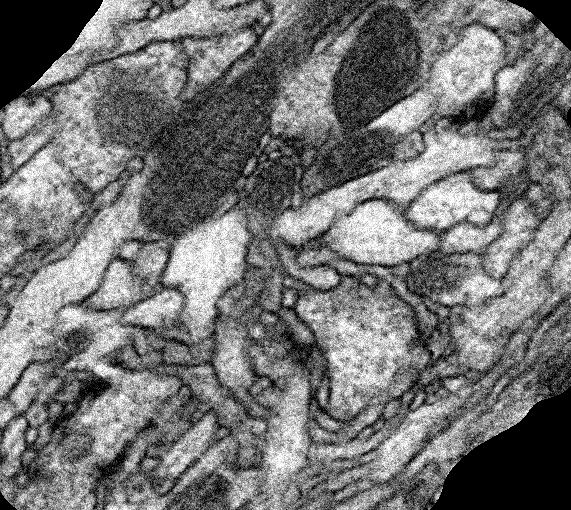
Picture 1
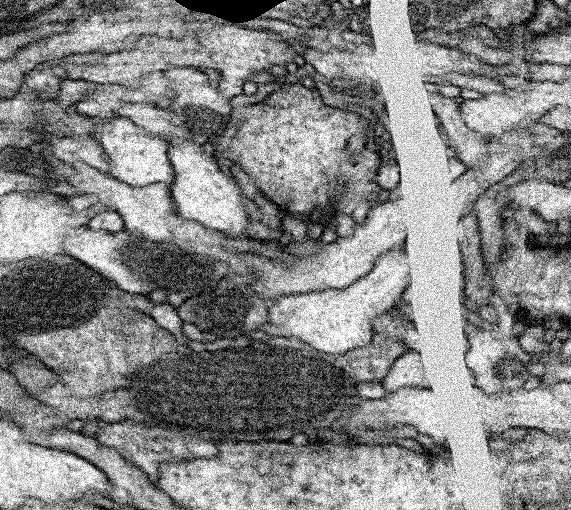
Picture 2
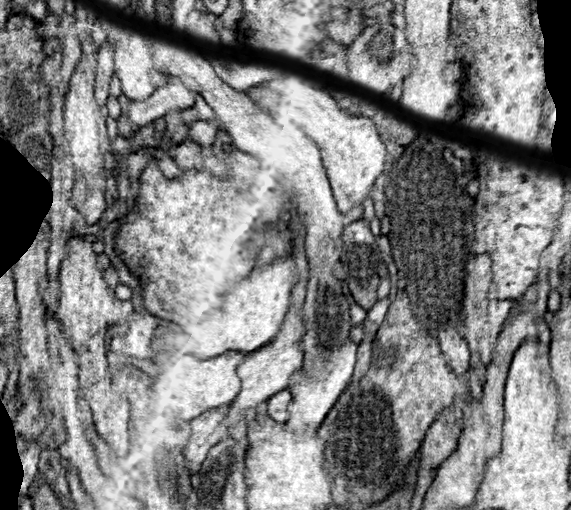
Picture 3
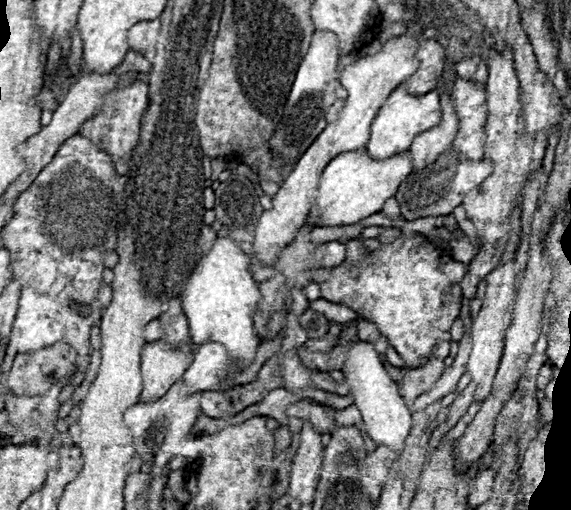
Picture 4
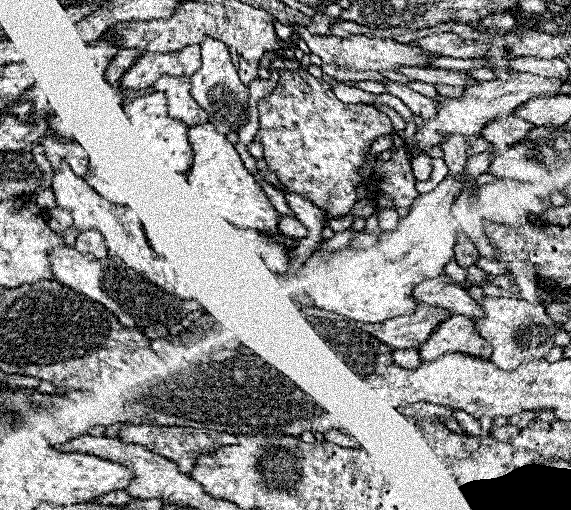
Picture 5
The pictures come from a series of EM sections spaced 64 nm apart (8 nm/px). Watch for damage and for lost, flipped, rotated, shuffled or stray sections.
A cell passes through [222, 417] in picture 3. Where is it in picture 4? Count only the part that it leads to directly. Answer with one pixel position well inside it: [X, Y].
[430, 53]

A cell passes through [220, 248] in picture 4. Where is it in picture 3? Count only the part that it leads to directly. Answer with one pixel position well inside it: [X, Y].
[353, 155]

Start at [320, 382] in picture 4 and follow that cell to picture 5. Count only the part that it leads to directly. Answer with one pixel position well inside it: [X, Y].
[422, 165]

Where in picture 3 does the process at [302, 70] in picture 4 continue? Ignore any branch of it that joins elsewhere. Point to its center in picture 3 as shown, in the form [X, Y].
[327, 372]

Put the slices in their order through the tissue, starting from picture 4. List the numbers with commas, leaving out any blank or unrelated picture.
4, 1, 5, 2, 3

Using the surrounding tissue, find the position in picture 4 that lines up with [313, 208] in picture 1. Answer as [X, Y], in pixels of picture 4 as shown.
[284, 201]

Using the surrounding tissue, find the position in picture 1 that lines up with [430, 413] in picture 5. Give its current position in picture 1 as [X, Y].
[71, 234]

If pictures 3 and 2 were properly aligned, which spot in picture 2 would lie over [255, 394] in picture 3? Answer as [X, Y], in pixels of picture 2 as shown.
[125, 201]

